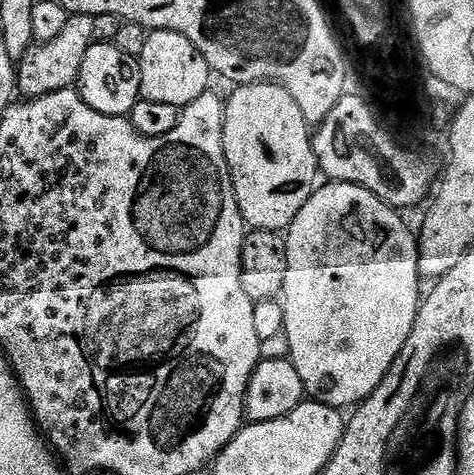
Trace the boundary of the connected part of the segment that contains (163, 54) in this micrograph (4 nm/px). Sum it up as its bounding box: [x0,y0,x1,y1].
[137,30,213,110]

